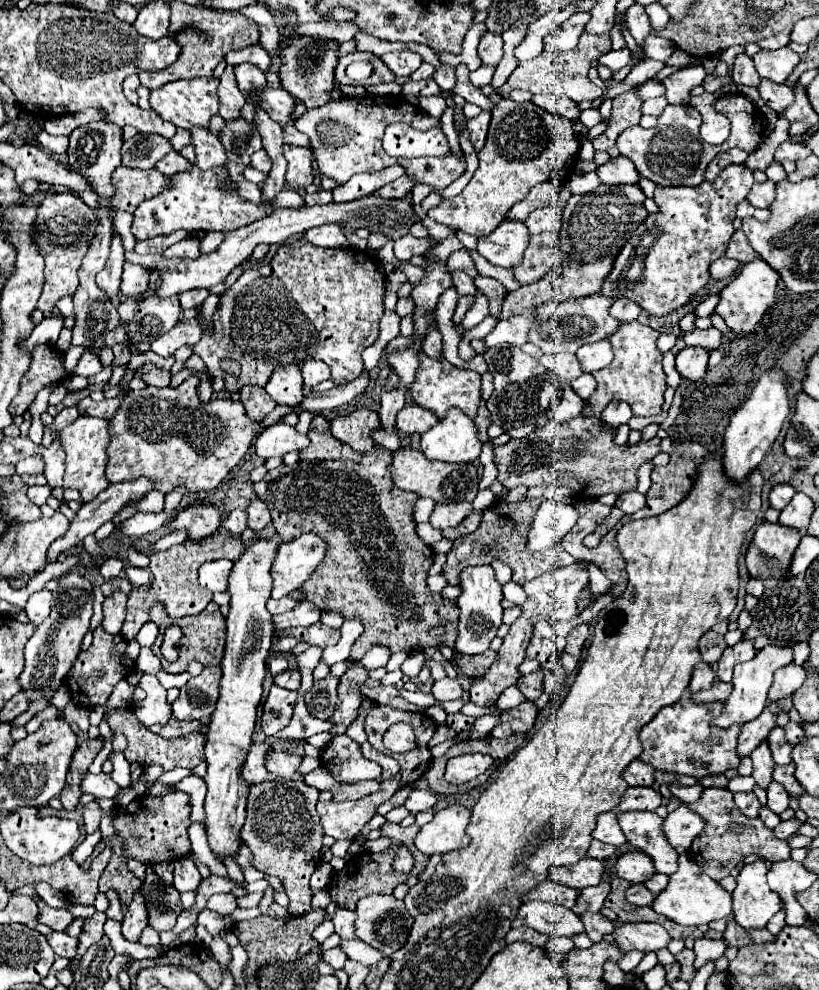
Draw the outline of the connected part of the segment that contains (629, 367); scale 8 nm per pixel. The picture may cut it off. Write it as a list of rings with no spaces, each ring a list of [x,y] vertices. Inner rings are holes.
[[[639,322],[621,324],[619,330],[611,334],[609,342],[613,346],[615,358],[609,366],[591,374],[597,382],[597,390],[587,400],[587,404],[591,402],[591,410],[595,416],[599,416],[611,400],[625,400],[631,406],[635,416],[655,416],[661,412],[663,392],[667,388],[667,382],[665,382],[665,372],[661,364],[663,356],[661,356],[661,350],[657,348],[657,338],[659,338],[657,330],[643,326]]]

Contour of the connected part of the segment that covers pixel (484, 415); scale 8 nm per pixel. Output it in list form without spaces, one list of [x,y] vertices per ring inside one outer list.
[[[481,400],[481,404],[479,404],[479,414],[477,414],[477,418],[475,418],[475,424],[477,424],[479,434],[483,436],[483,440],[485,440],[485,442],[491,440],[489,434],[487,434],[487,428],[489,428],[489,424],[491,424],[491,418],[489,418],[489,410],[485,408],[483,400]]]

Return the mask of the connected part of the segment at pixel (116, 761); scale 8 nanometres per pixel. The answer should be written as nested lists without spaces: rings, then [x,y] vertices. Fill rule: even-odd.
[[[121,752],[111,754],[109,758],[111,758],[111,762],[113,762],[111,778],[113,778],[121,788],[131,786],[131,782],[133,782],[133,780],[131,780],[131,772],[129,772],[129,762],[127,762],[127,758],[125,758]]]

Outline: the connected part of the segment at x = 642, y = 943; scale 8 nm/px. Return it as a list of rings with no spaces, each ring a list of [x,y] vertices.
[[[619,924],[615,930],[615,942],[621,950],[639,950],[643,954],[657,952],[661,948],[667,948],[671,942],[671,936],[661,924]]]

